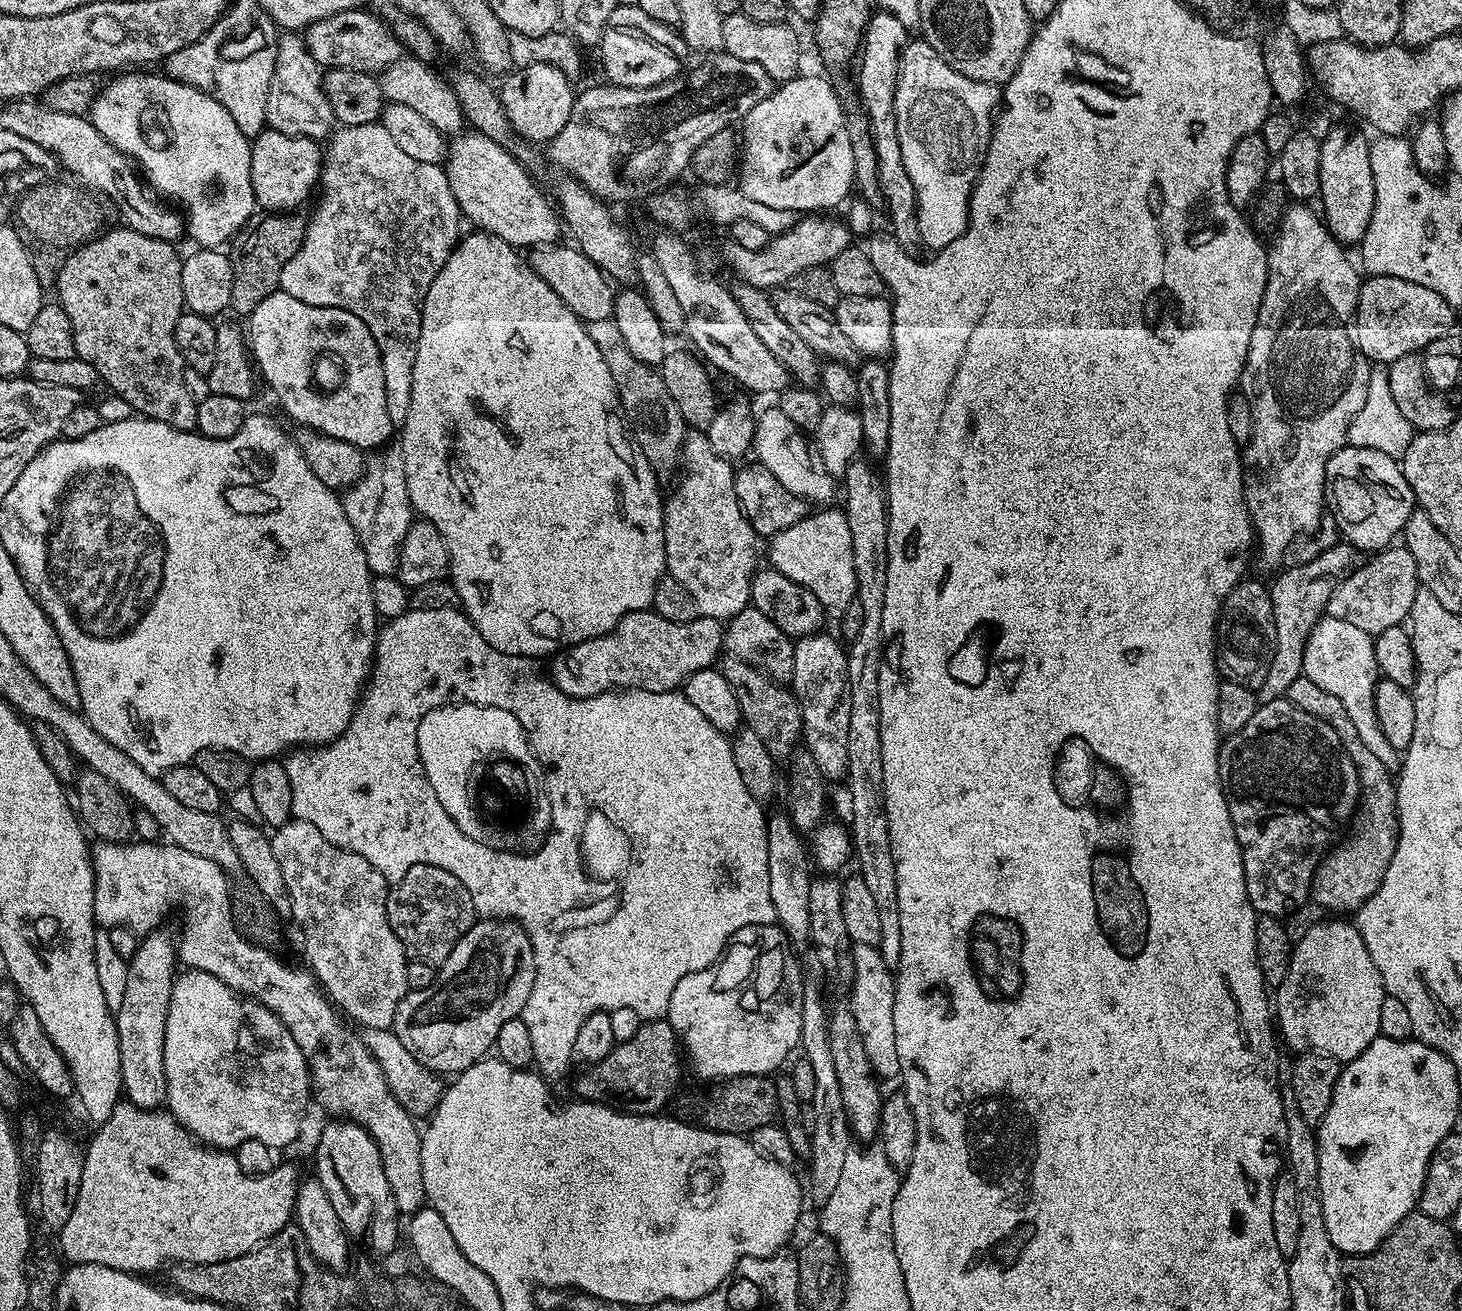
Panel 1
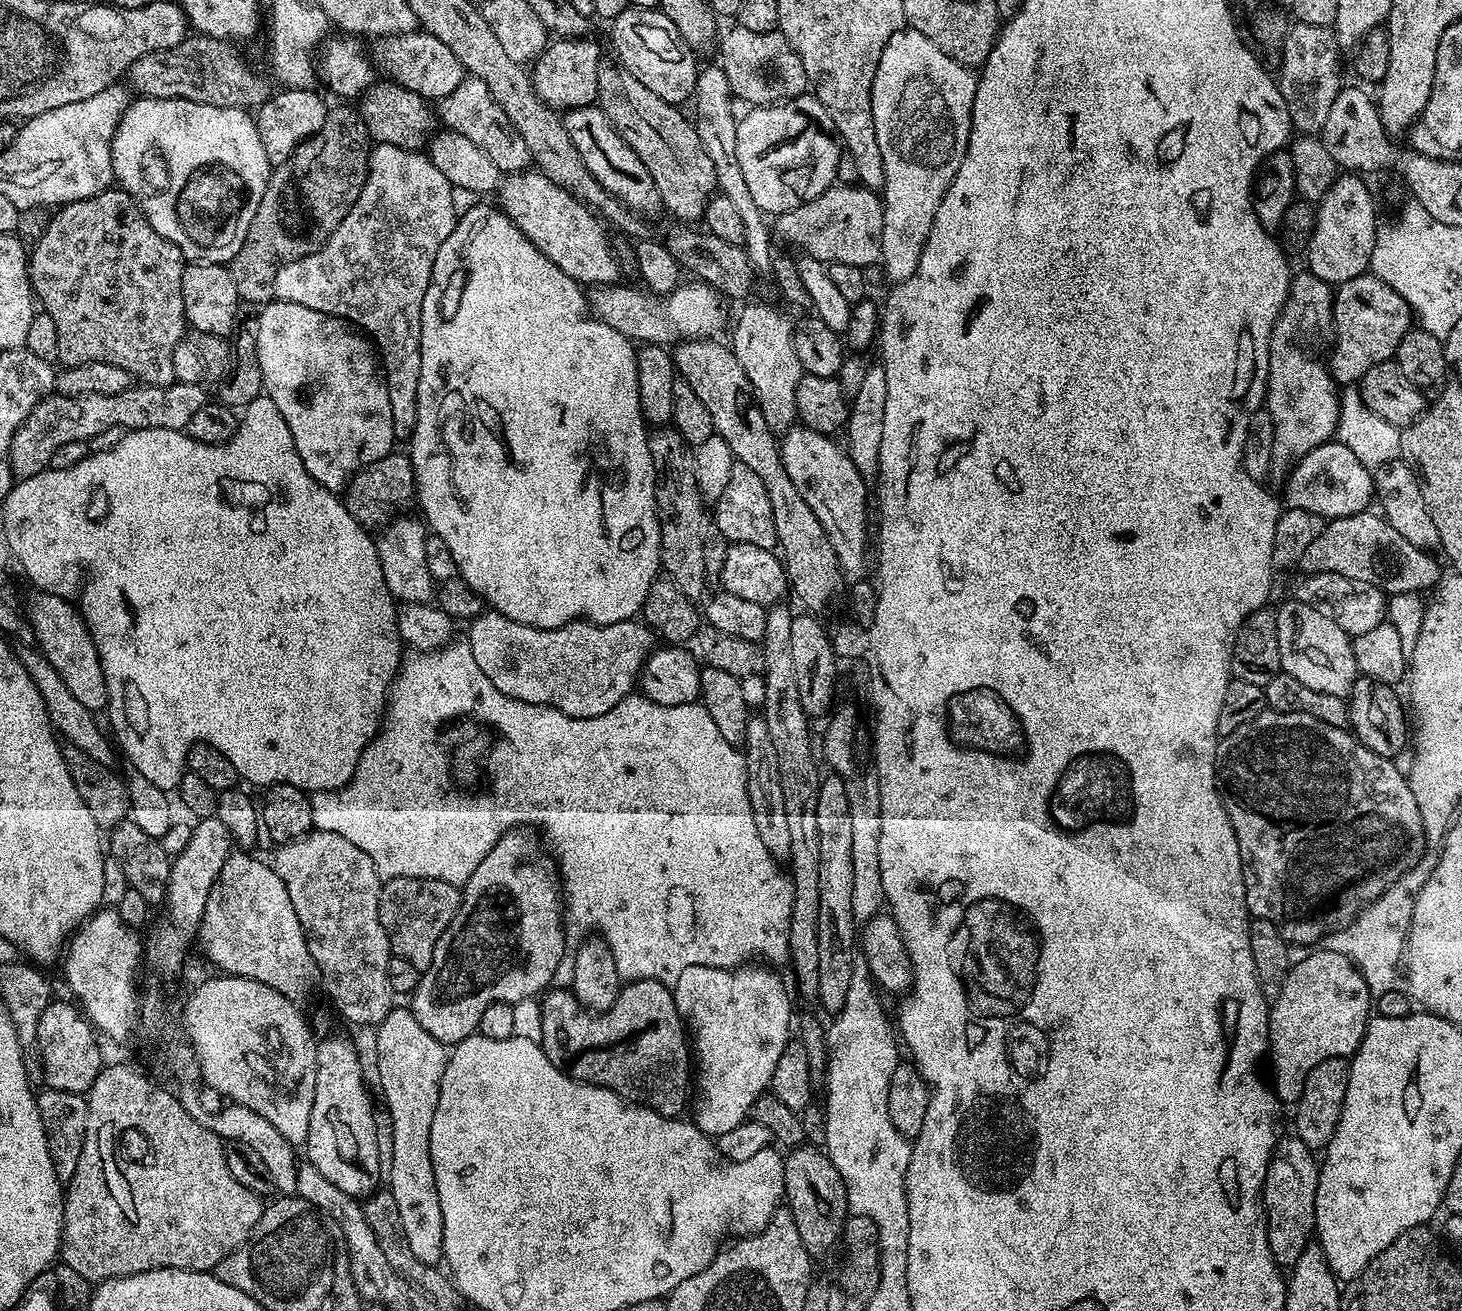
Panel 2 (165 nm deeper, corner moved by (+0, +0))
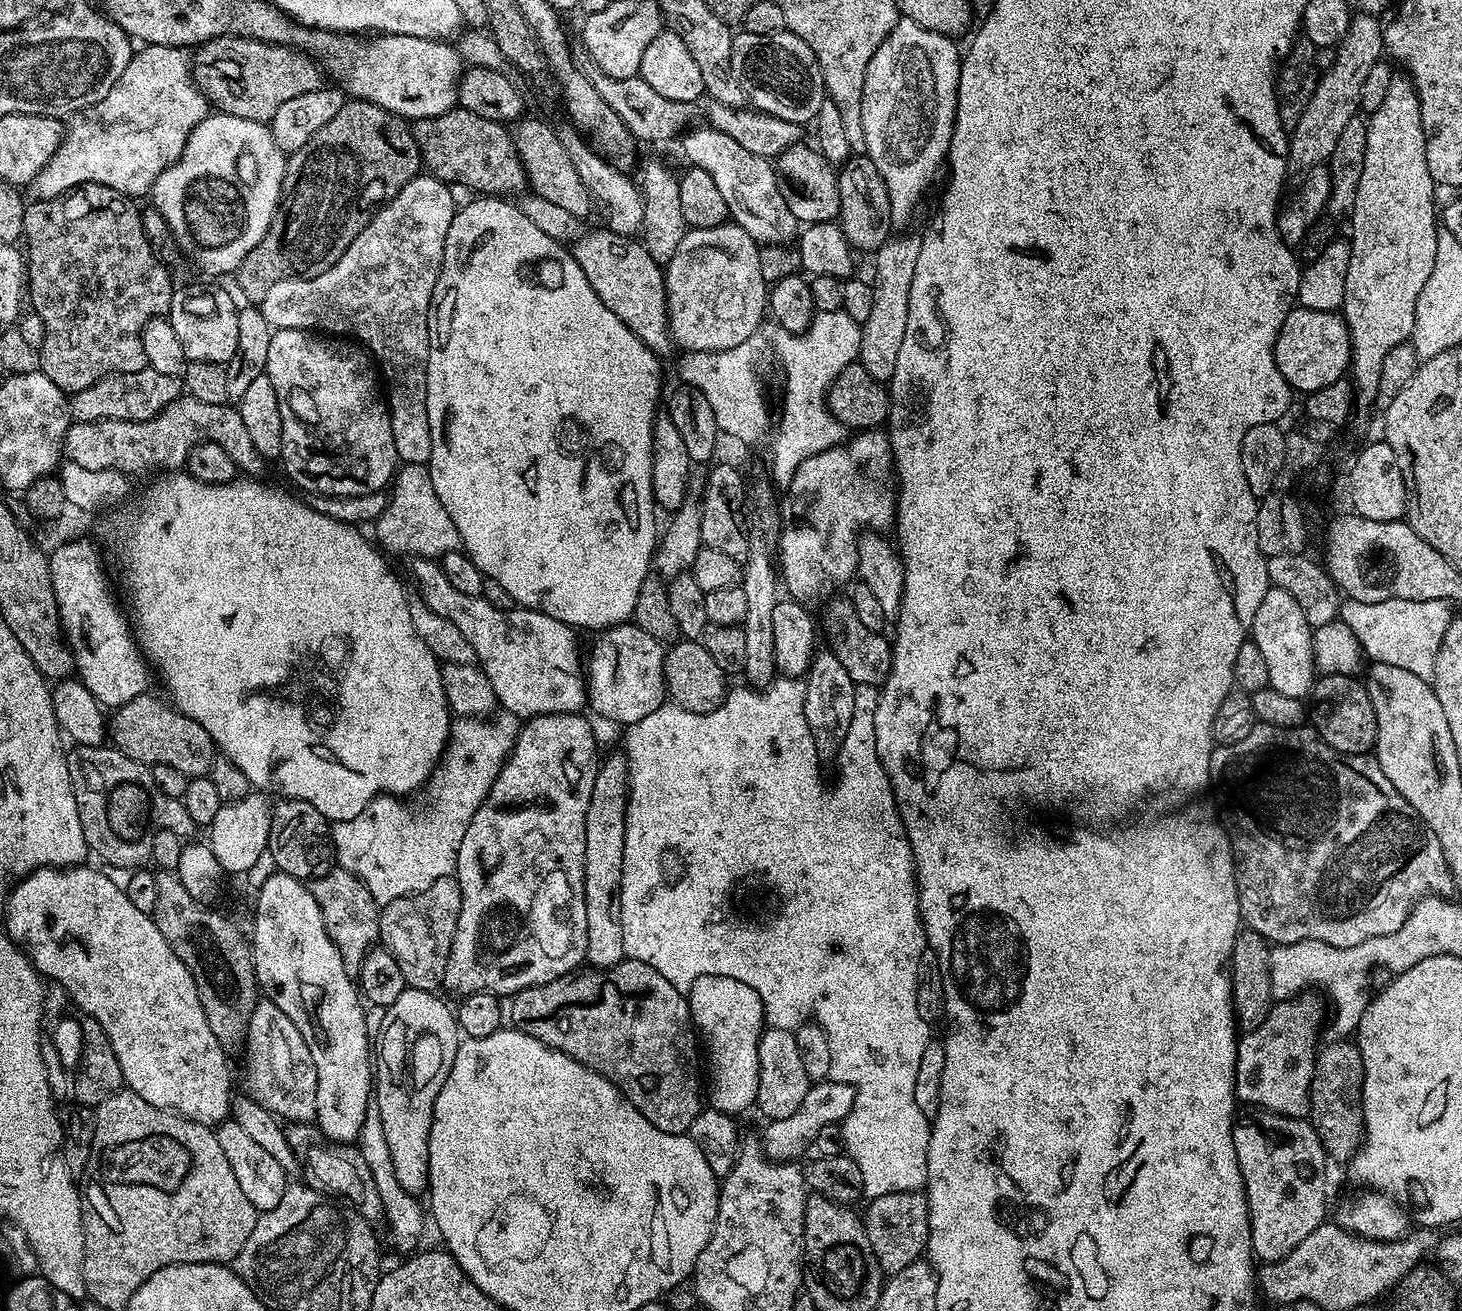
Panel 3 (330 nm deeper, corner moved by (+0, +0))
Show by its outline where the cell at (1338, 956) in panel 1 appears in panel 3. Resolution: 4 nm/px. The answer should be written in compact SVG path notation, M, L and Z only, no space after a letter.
M1301 994L1291 1000L1273 1003L1266 1022L1239 1037L1236 1046L1236 1098L1241 1105L1277 1112L1295 1120L1309 1115L1310 1082L1322 1040L1322 1025L1326 1020L1325 1001L1312 995L1316 994Z

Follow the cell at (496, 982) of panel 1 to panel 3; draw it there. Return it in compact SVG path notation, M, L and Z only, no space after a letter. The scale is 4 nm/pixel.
M546 714L533 716L523 721L512 751L504 761L498 778L493 782L490 794L478 806L466 834L462 834L462 846L458 846L458 862L455 878L460 884L462 910L458 914L458 926L454 930L454 942L450 946L450 958L446 962L444 988L452 991L456 998L475 992L494 992L501 998L511 997L535 984L545 984L567 972L574 972L586 960L586 898L584 897L584 859L586 858L586 806L590 806L590 794L594 794L594 778L600 769L601 753L596 753L596 736L583 720L583 715Z

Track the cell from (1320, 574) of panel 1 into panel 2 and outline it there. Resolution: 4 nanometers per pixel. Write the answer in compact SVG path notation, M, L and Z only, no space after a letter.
M1365 510L1353 516L1331 519L1305 549L1299 569L1305 575L1326 572L1353 577L1353 574L1358 574L1358 579L1367 584L1377 580L1379 588L1389 597L1403 592L1420 594L1423 588L1435 589L1440 583L1442 569L1432 557L1433 553L1406 542L1406 538L1402 538L1402 534L1398 534L1383 515L1373 512Z

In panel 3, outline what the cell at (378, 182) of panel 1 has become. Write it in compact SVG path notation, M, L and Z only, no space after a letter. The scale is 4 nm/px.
M421 174L415 176L410 182L406 182L406 186L402 186L402 190L398 190L398 194L393 200L389 200L386 204L381 204L373 212L371 222L362 230L362 234L358 234L358 238L354 238L354 242L350 242L346 254L342 254L342 258L338 258L338 262L334 262L334 266L330 266L330 270L326 270L317 276L291 276L290 278L286 278L282 282L276 283L275 286L270 286L270 291L266 293L266 298L262 298L258 302L262 318L266 318L266 322L273 330L278 328L307 328L321 334L335 334L340 338L355 338L375 357L386 380L386 375L388 375L389 384L387 380L386 403L388 406L388 417L390 418L390 430L394 434L396 459L404 464L427 464L430 458L430 450L432 449L430 418L426 410L426 370L428 369L428 355L430 354L428 321L432 311L434 286L438 282L438 274L442 266L442 258L444 257L446 234L450 230L450 222L454 222L458 211L458 203L456 204L455 198L452 197L452 192L453 189L449 185L444 184L434 175Z

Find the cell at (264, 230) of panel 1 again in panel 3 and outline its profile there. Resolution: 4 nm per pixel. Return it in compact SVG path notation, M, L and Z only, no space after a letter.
M345 99L342 110L338 110L338 114L334 114L326 126L319 128L310 142L302 146L302 150L287 157L280 205L262 242L258 242L258 246L246 254L234 273L241 294L248 299L245 301L259 302L266 298L270 286L291 276L317 276L330 270L330 266L334 266L334 262L346 254L350 242L354 242L354 238L358 238L358 234L362 234L362 230L371 222L373 212L381 204L393 200L398 190L402 190L406 182L421 175L421 172L420 147L409 121L390 110L382 110L382 106L374 102Z

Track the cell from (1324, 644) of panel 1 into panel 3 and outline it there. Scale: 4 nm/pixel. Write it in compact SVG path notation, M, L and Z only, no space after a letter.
M1269 586L1266 590L1266 598L1258 606L1258 614L1254 614L1252 631L1250 633L1251 643L1258 646L1258 651L1262 653L1266 661L1266 670L1270 673L1268 687L1278 690L1278 694L1286 694L1286 698L1298 698L1303 701L1312 691L1312 685L1318 679L1314 654L1312 653L1312 625L1306 622L1306 614L1302 614L1302 606L1286 594L1286 590Z

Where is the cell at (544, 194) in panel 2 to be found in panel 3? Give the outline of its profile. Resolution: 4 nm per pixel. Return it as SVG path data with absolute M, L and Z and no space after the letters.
M600 226L588 236L579 237L571 245L572 256L582 266L582 274L594 286L594 294L626 327L638 337L651 352L664 358L674 341L668 331L668 291L664 288L665 269L646 251L639 239L619 236L606 226Z

